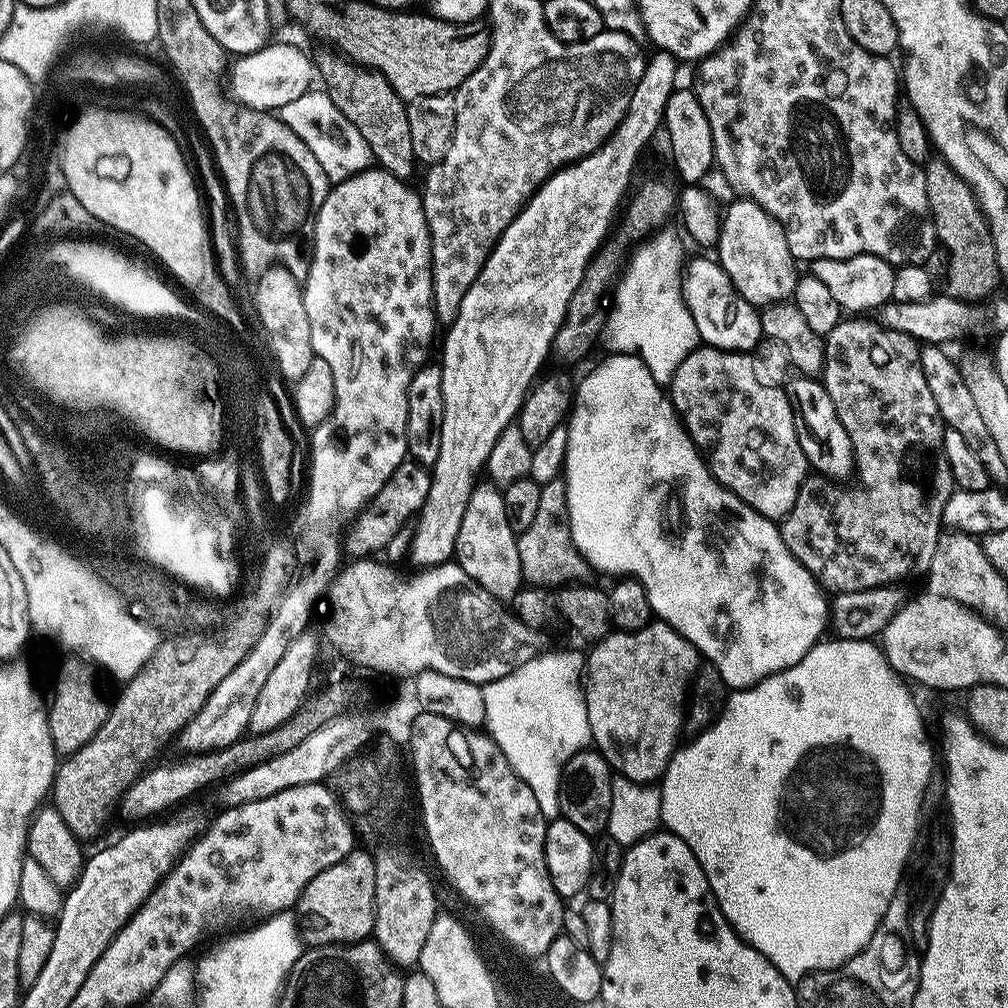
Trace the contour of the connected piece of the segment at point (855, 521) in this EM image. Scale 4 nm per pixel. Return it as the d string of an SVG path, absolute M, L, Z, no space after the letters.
M844 318L841 319L838 326L834 326L834 330L828 332L824 342L824 370L822 373L822 383L826 394L830 394L830 402L834 402L834 410L838 414L842 426L846 426L846 434L850 434L855 467L859 471L861 468L862 471L868 472L868 489L865 492L847 492L846 489L839 488L836 485L839 483L833 482L827 476L809 475L798 490L798 498L794 502L794 506L778 524L782 534L782 542L786 542L790 554L794 554L794 558L798 558L800 565L814 577L816 583L828 594L887 588L899 585L904 582L900 580L906 579L907 576L916 576L919 572L920 575L927 573L930 562L934 558L934 550L942 535L946 502L950 502L954 491L950 462L946 462L946 454L944 453L944 429L946 425L939 414L934 394L930 394L927 378L923 376L923 368L920 365L921 345L916 338L908 336L906 333L887 328L876 320L874 322L868 319L872 318Z

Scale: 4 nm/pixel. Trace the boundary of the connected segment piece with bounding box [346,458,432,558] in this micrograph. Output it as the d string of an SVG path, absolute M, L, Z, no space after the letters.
M408 458L394 470L394 474L378 490L378 494L372 497L364 505L362 511L351 521L346 532L346 552L352 558L368 558L376 551L387 549L390 538L402 530L404 524L409 523L419 513L420 508L426 502L426 494L430 494L431 471L425 465L417 464L415 460Z

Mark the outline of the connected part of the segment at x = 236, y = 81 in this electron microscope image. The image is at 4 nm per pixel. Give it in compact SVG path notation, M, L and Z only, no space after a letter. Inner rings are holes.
M269 42L256 52L239 57L230 70L231 91L235 99L241 104L247 104L249 108L261 110L279 110L303 101L314 84L314 74L308 71L309 64L314 60L307 51L300 56L304 50L299 47L297 52L292 52L292 42ZM288 56L292 56L292 72L288 72ZM292 88L296 88L296 92L292 92Z

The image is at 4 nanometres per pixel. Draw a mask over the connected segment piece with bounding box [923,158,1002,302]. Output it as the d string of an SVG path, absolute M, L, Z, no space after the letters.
M943 158L929 159L923 169L928 210L932 213L936 238L942 248L948 251L947 295L965 302L984 300L992 295L995 297L996 287L1002 283L1002 277L996 261L994 238L979 200L976 199L971 186Z

